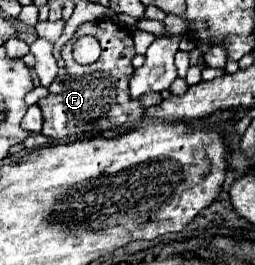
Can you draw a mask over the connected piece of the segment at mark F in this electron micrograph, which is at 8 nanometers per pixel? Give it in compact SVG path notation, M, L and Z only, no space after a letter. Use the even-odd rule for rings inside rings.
M111 18L85 22L77 28L75 36L61 48L61 58L65 60L65 66L59 70L57 78L49 86L49 96L39 102L39 108L43 112L43 134L55 140L67 140L73 132L79 132L79 128L85 130L107 130L107 114L111 108L111 98L115 94L115 84L119 80L127 80L133 74L133 60L135 46L133 36L127 30L121 30ZM91 34L101 42L101 58L95 64L79 66L73 56L71 48L73 44L83 36Z

